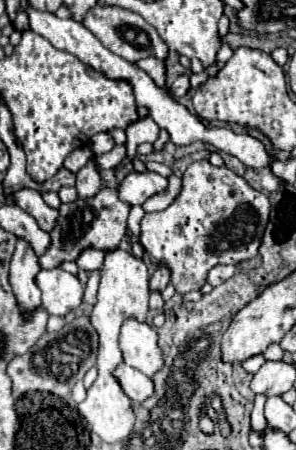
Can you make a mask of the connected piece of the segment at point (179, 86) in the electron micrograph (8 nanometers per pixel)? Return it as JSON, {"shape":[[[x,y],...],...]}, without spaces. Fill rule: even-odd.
{"shape":[[[180,75],[180,77],[172,83],[172,95],[174,95],[174,97],[186,95],[188,89],[190,89],[190,75]]]}

